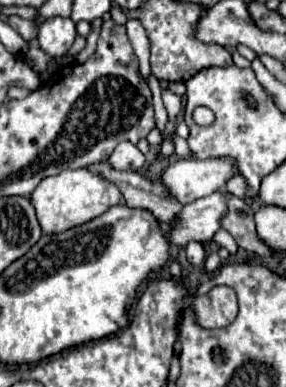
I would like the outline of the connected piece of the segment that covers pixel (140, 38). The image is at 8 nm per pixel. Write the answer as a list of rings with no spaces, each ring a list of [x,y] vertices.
[[[129,18],[127,24],[127,36],[131,40],[131,46],[139,58],[139,66],[141,66],[141,76],[149,78],[151,76],[151,68],[149,68],[149,38],[143,30],[143,24],[137,18]]]

